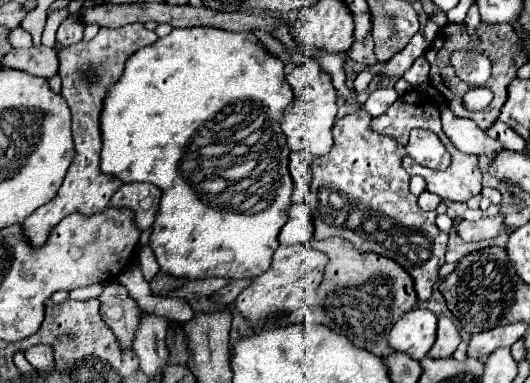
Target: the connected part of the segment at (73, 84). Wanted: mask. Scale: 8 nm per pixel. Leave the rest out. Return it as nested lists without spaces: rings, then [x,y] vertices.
[[[132,23],[126,27],[100,27],[98,35],[92,41],[78,41],[74,45],[60,45],[56,41],[54,49],[60,61],[58,75],[62,77],[62,97],[66,99],[70,111],[72,111],[72,135],[74,135],[74,147],[76,155],[74,161],[66,173],[66,179],[62,187],[58,189],[56,197],[50,199],[46,205],[36,209],[24,223],[24,235],[30,239],[32,245],[42,245],[48,231],[64,219],[64,215],[80,211],[84,215],[100,213],[108,207],[112,195],[118,191],[122,181],[114,175],[106,175],[100,171],[100,149],[102,149],[102,131],[100,131],[100,113],[102,103],[108,95],[108,91],[120,81],[120,75],[124,73],[126,61],[142,47],[152,45],[158,41],[156,31],[146,29],[142,23]]]

